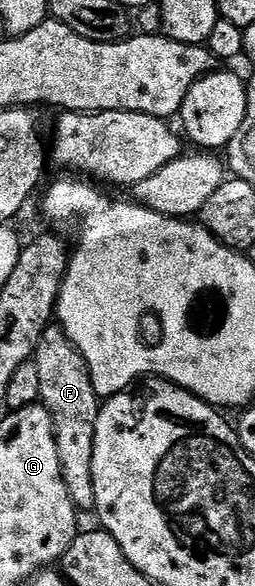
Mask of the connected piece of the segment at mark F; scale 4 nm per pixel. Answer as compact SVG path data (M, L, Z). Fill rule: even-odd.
M51 326L44 330L40 342L34 348L32 359L36 371L40 373L40 402L52 418L56 434L56 454L60 454L60 470L64 486L68 486L68 494L75 508L93 509L92 450L96 438L96 418L100 398L92 386L86 360L60 326Z

